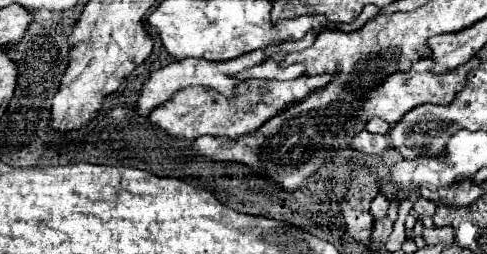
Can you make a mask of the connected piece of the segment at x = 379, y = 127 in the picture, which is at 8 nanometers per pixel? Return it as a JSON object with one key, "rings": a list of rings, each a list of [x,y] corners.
{"rings":[[[369,119],[369,123],[367,123],[367,127],[365,127],[367,131],[371,131],[371,133],[381,133],[381,135],[389,135],[389,131],[391,131],[391,125],[387,123],[387,121],[383,121],[383,119]]]}

